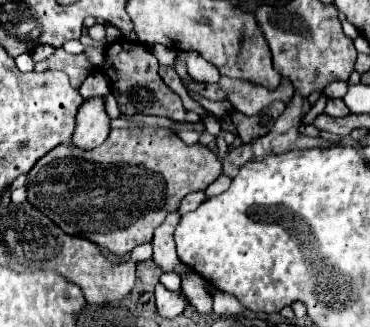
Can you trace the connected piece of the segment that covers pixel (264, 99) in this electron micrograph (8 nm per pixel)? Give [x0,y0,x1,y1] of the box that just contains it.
[219,76,295,116]

